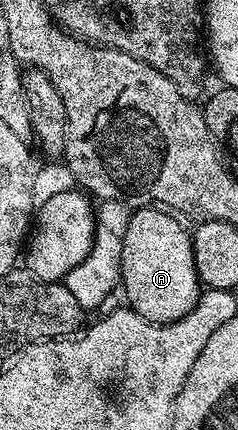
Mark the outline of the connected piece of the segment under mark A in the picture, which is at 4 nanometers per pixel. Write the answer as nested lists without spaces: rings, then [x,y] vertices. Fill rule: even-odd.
[[[152,205],[141,207],[144,208],[131,212],[128,229],[122,237],[120,287],[121,290],[124,289],[129,308],[138,315],[153,323],[174,323],[192,311],[202,292],[201,279],[195,269],[193,238],[189,230],[186,231],[171,212]]]

